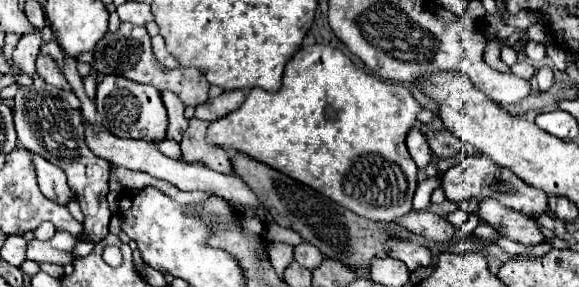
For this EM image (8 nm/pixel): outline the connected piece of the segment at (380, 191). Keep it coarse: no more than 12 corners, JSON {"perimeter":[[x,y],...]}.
{"perimeter":[[303,46],[207,140],[363,218],[413,210],[423,106]]}

